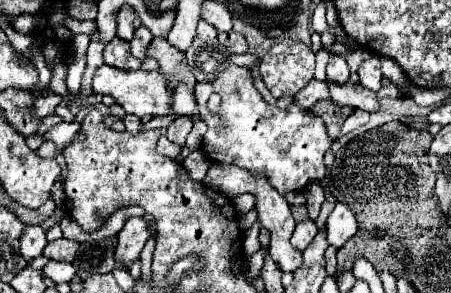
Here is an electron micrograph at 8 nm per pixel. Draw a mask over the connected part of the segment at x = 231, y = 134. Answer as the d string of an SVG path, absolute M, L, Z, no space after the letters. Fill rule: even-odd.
M232 65L216 81L198 83L196 103L200 119L208 125L202 143L208 159L238 165L252 175L264 177L282 195L286 191L302 191L308 183L324 179L324 155L330 149L332 139L328 137L320 117L296 105L288 105L286 109L268 105L254 87L254 81L250 79L246 67ZM212 93L218 93L222 97L218 115L210 115L206 111L206 101Z

